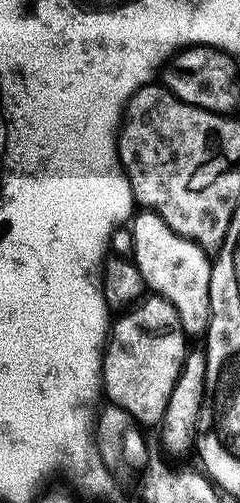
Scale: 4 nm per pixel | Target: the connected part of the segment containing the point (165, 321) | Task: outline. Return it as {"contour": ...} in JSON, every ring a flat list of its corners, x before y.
{"contour":[[155,295,145,296,143,300,141,300,135,307,121,312,117,317,120,318,118,318,117,321,115,318,115,320,111,322,108,340,104,347,104,376,102,378,103,396,107,398,111,404,118,406,118,408,121,408,122,411,128,412,136,422,137,426,159,426,162,415,166,415,166,403,170,403,170,391,174,391,174,383,178,383,178,379,180,378,180,372,184,366,184,357,188,352,190,352,189,345,187,346,184,343,184,341,186,342,186,334,184,332,184,328,182,327,182,323,178,319,178,313,174,311,172,304,169,303,166,298,158,297]]}

